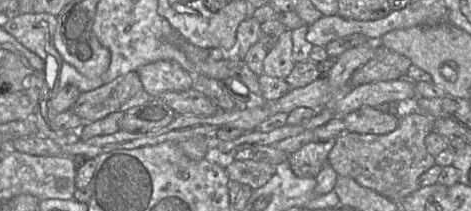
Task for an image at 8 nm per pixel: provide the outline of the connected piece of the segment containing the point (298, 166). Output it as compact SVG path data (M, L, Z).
M335 139L312 141L288 156L293 173L301 178L316 178L328 163L328 154L334 146Z

